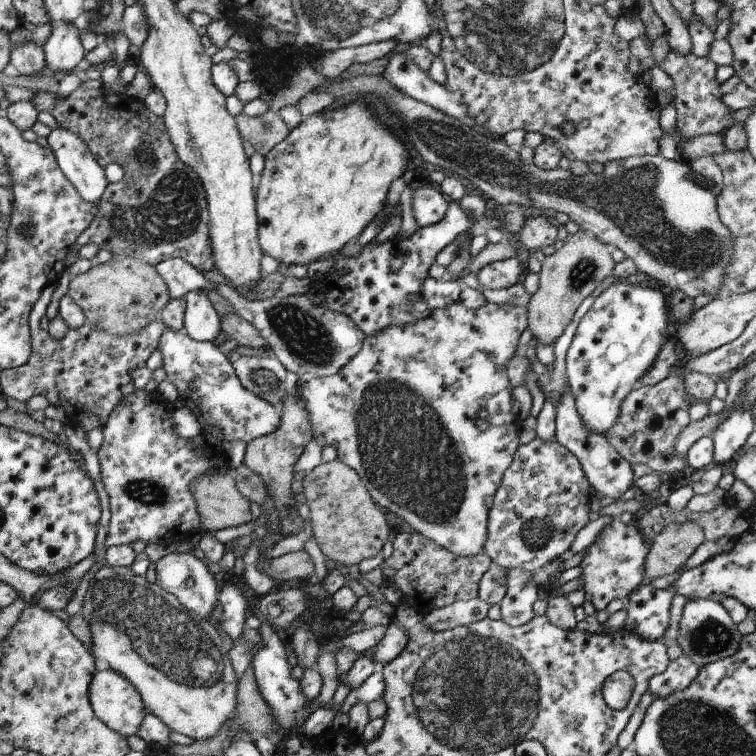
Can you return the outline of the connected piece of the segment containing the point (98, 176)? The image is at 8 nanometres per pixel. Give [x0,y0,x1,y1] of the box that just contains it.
[47,126,109,205]

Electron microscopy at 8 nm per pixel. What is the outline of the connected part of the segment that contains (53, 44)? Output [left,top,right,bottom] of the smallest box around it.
[43,22,86,72]

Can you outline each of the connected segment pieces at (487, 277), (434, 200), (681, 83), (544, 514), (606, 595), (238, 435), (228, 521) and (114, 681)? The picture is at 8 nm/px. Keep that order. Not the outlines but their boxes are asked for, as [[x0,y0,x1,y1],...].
[[477,258,520,290],[413,183,450,227],[660,49,734,141],[483,437,595,573],[579,516,650,610],[160,329,281,444],[190,472,253,532],[89,669,148,737]]

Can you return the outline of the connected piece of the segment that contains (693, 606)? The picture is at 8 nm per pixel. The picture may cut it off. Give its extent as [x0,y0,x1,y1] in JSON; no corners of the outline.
[674,599,742,668]

